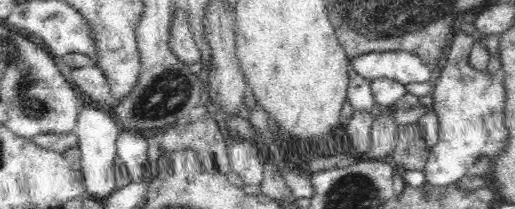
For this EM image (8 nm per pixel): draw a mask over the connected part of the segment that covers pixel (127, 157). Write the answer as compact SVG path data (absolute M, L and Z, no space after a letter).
M121 130L117 138L117 156L123 160L127 167L131 182L144 180L143 164L147 162L149 152L148 140L140 132Z

